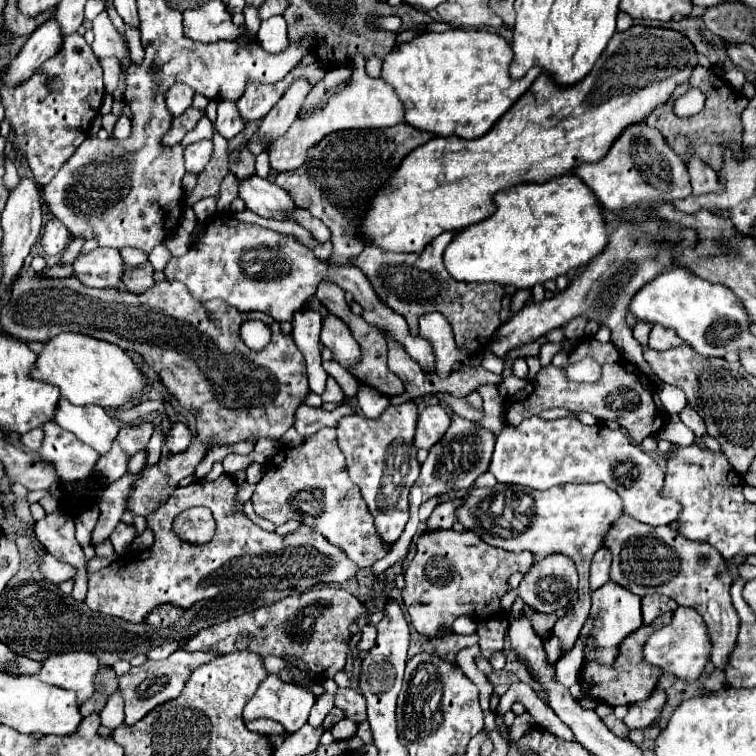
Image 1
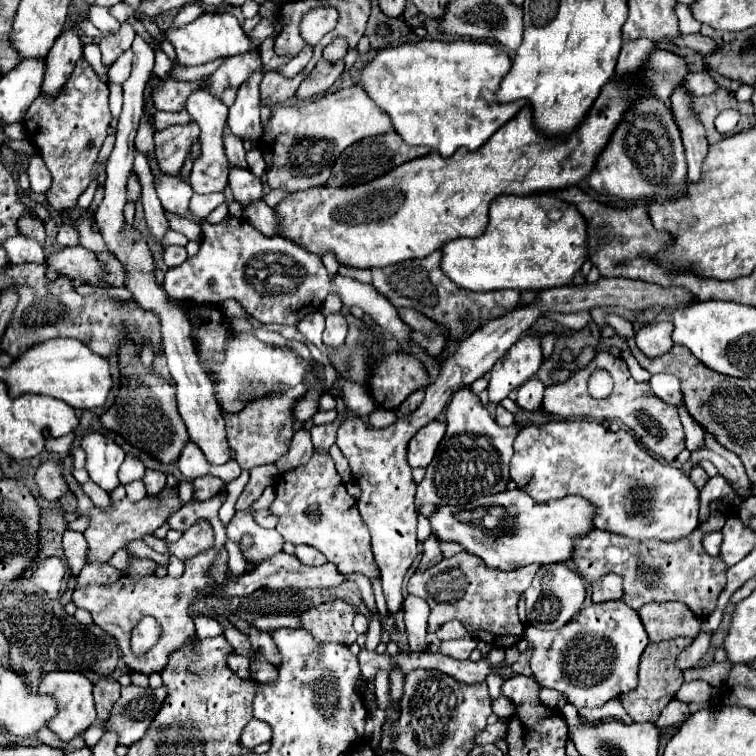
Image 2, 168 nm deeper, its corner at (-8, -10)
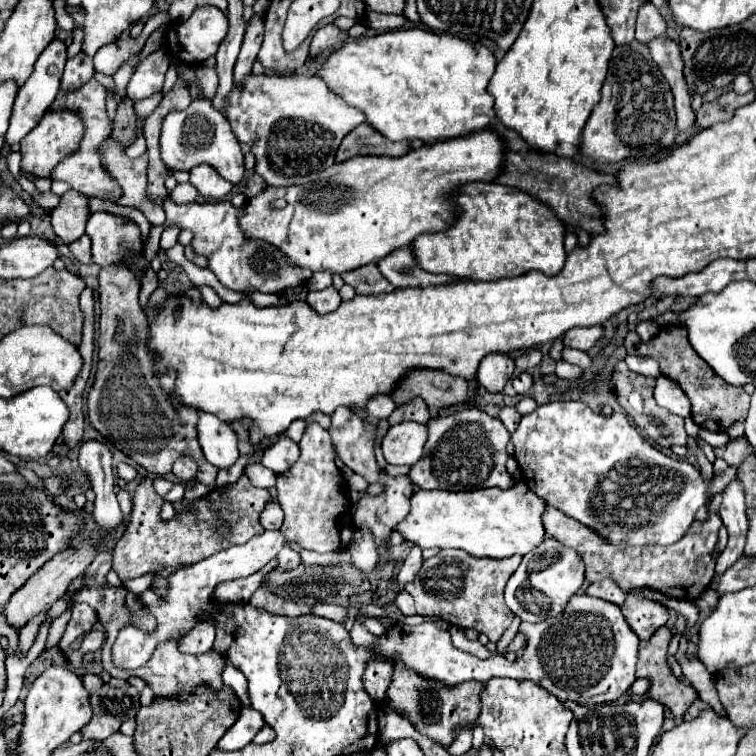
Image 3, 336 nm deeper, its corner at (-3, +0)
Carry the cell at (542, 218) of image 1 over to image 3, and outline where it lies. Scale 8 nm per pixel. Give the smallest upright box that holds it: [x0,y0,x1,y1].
[412,182,566,280]

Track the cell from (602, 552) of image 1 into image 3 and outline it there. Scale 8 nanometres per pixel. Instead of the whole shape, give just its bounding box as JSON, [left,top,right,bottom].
[586,578,626,606]

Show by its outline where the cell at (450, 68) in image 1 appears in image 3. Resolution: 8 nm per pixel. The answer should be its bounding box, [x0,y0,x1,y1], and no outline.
[318,28,496,142]

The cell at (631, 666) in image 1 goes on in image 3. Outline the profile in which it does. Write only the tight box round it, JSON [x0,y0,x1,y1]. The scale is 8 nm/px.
[628,626,696,718]

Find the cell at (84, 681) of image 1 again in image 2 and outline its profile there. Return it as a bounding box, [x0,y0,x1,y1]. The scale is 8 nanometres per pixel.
[37,672,97,742]

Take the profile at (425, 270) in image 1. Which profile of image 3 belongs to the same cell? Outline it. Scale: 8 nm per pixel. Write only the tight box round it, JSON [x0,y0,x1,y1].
[376,246,462,288]

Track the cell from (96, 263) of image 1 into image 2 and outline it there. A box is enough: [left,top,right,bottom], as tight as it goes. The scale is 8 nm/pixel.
[45,246,105,286]

